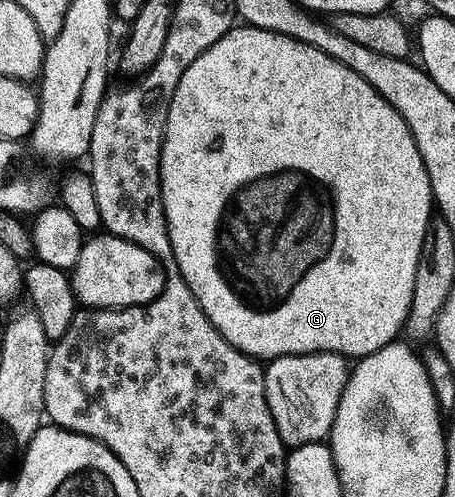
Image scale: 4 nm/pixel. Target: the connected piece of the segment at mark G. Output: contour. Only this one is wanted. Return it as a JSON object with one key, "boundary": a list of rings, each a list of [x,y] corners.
{"boundary":[[[246,23],[233,27],[221,39],[217,39],[217,43],[213,43],[213,47],[209,47],[209,51],[205,51],[201,55],[197,55],[197,59],[193,59],[189,71],[185,71],[185,75],[181,75],[181,83],[177,83],[177,91],[173,91],[173,103],[169,107],[169,119],[165,127],[163,150],[159,160],[159,182],[163,192],[163,210],[167,216],[169,239],[180,275],[185,279],[189,291],[193,291],[193,295],[197,299],[201,311],[209,319],[209,323],[213,323],[213,327],[230,345],[246,353],[247,356],[256,359],[264,359],[263,357],[274,359],[302,353],[340,353],[342,357],[358,359],[368,357],[370,353],[375,353],[381,347],[392,344],[404,330],[407,312],[409,312],[413,299],[413,283],[418,255],[421,254],[422,240],[427,234],[427,227],[433,218],[433,198],[429,175],[425,171],[423,160],[413,143],[413,135],[409,131],[405,119],[401,119],[401,115],[397,115],[395,108],[372,85],[365,83],[365,79],[361,79],[361,75],[357,75],[357,71],[337,63],[337,59],[325,55],[325,51],[317,51],[317,47],[309,47],[297,39],[289,39],[280,33],[258,29]]]}

